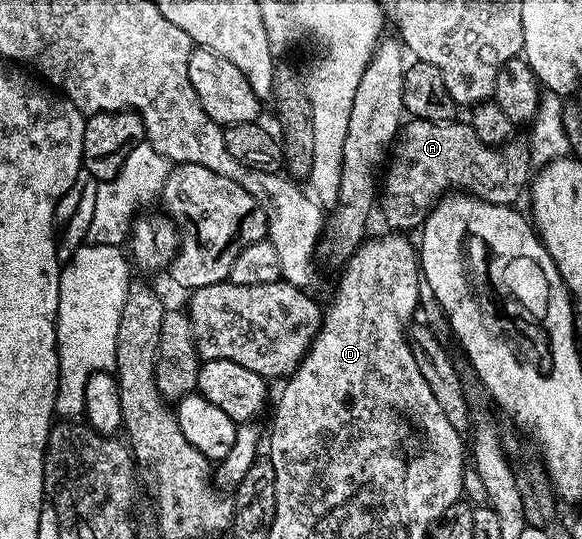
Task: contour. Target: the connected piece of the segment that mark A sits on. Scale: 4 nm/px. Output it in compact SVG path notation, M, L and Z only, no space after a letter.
M411 118L401 128L396 140L396 146L389 156L390 168L386 171L386 184L380 187L380 211L386 218L387 228L397 229L402 233L421 228L428 213L441 201L447 193L469 193L475 199L482 199L492 205L509 207L517 204L518 198L523 198L528 184L532 179L532 164L530 162L529 145L525 138L511 138L501 145L491 145L480 141L470 128L469 122L451 121L449 123L433 123L427 119Z

